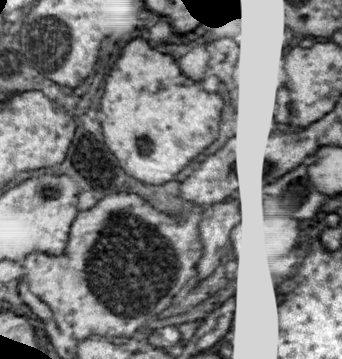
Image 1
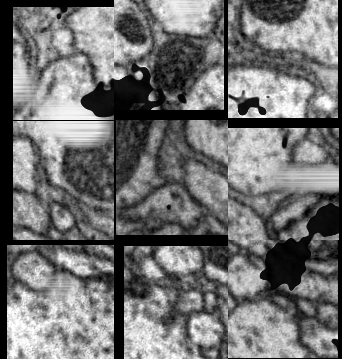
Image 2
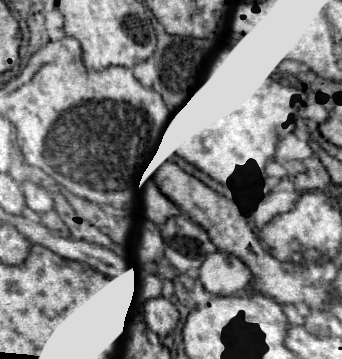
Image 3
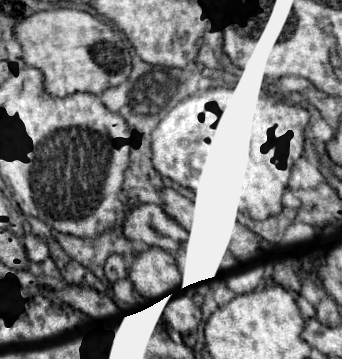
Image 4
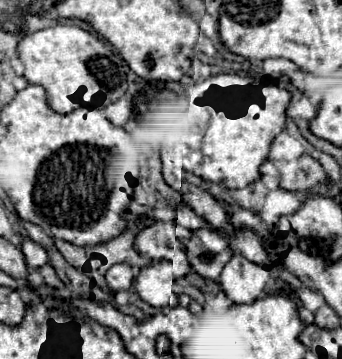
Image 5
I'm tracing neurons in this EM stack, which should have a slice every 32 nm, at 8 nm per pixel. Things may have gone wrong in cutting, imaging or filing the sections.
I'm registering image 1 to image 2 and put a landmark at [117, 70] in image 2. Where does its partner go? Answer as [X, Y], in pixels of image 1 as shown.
[78, 221]

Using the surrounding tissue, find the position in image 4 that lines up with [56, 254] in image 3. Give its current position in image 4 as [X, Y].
[54, 301]

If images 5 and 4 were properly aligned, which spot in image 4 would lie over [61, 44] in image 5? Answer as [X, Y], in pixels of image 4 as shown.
[59, 28]

